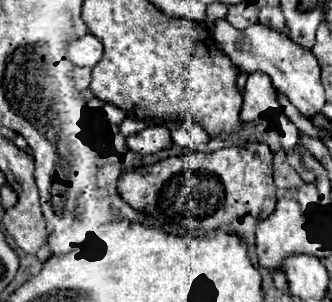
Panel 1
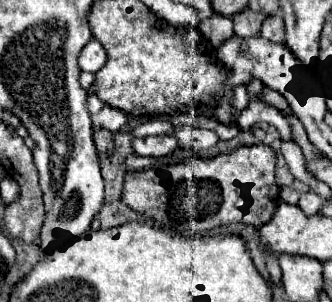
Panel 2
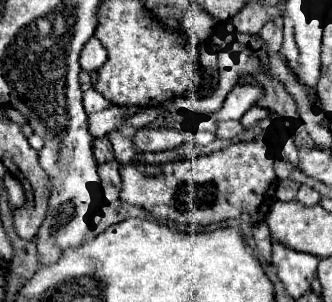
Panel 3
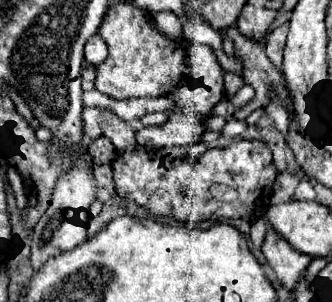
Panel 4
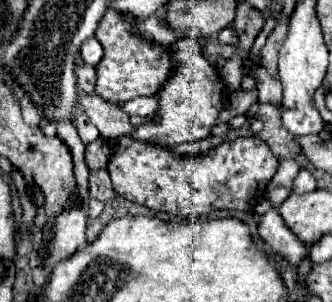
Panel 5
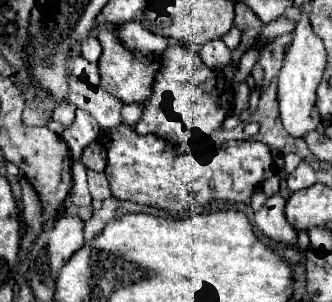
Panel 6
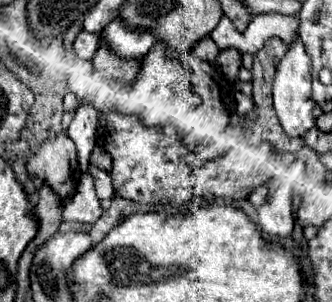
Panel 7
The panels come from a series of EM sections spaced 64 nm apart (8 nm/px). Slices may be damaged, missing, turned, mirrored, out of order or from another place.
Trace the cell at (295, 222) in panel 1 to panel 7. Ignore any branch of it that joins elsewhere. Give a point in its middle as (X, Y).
(317, 206)

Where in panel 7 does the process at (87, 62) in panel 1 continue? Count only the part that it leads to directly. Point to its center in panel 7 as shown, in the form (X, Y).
(87, 44)

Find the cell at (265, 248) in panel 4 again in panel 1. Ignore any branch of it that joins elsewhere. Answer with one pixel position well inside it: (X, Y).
(306, 275)

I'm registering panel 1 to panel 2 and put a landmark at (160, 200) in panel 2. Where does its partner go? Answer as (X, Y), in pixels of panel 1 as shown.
(158, 192)

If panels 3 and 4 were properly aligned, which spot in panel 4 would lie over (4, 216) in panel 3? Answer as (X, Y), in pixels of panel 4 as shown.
(2, 211)

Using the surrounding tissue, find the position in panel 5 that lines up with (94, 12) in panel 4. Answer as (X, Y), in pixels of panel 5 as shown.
(90, 14)

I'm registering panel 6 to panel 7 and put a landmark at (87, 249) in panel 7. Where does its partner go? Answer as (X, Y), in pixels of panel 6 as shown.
(79, 248)

